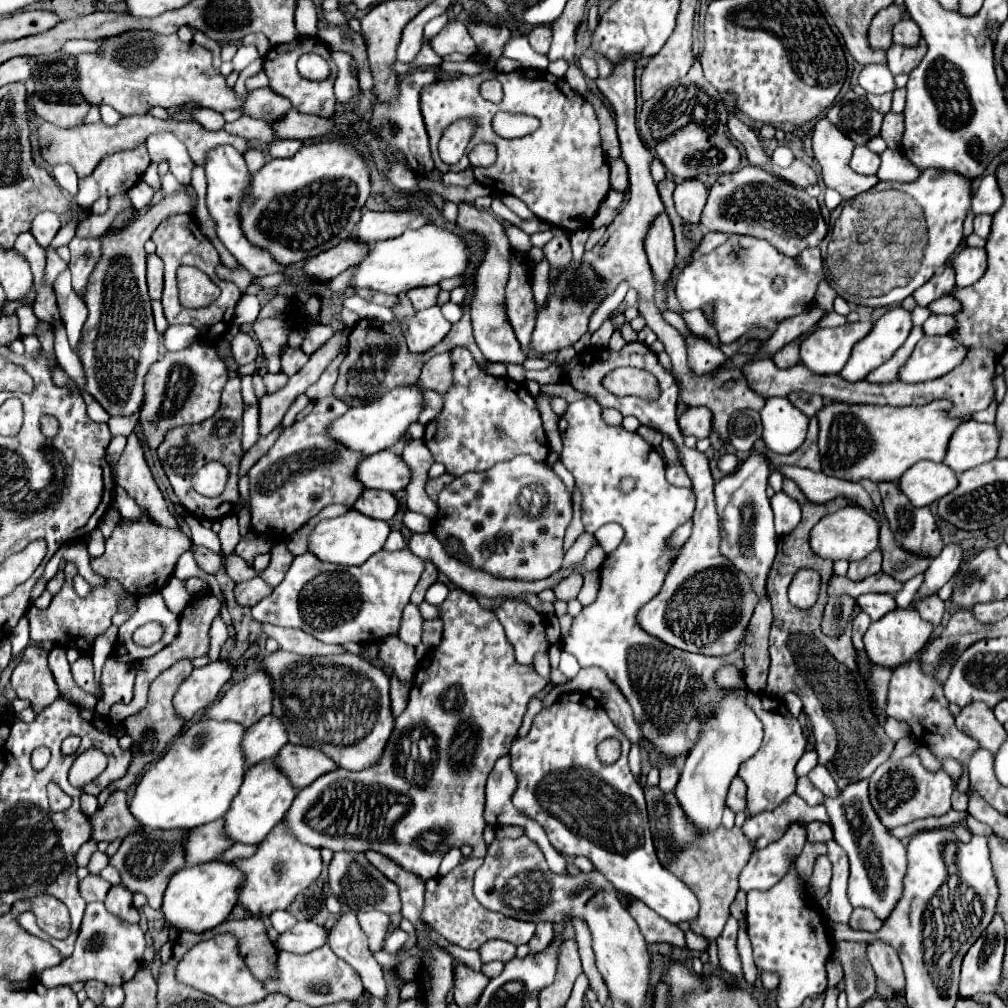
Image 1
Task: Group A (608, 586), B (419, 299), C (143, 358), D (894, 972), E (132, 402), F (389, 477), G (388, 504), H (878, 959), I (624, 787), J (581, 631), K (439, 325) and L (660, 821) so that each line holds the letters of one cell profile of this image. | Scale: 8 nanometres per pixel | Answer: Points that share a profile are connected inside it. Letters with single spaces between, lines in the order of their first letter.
A J
B
C E
D H
F
G
I
K
L

